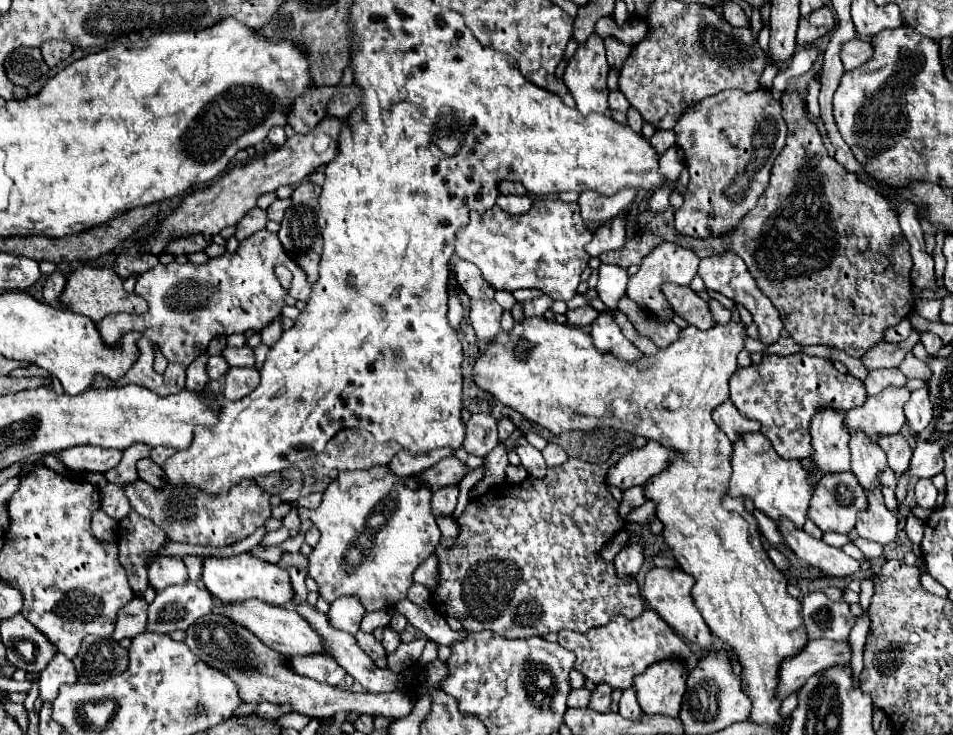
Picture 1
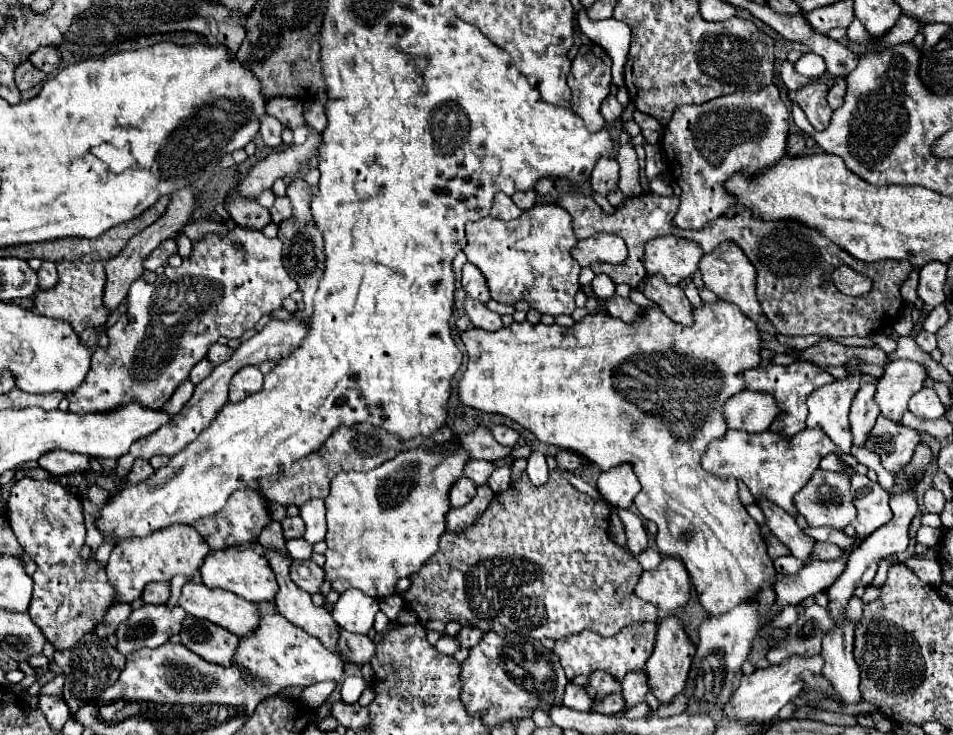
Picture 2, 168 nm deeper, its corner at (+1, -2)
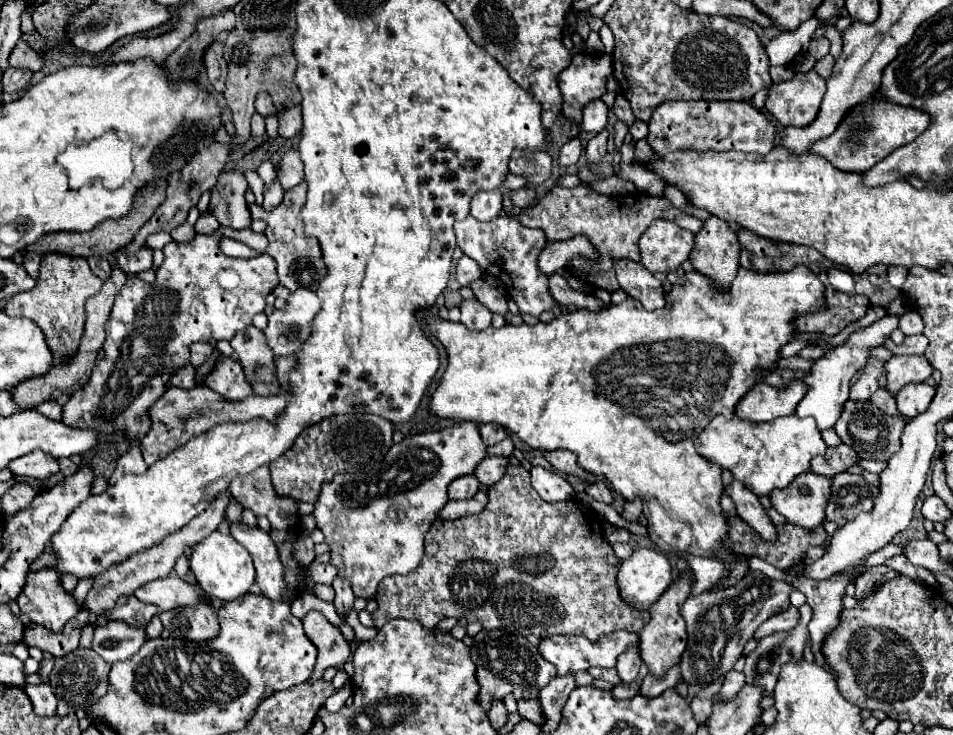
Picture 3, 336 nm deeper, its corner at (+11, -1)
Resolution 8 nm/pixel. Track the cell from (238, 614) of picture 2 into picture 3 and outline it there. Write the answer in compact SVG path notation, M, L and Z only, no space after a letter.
M170 574L166 578L158 578L158 580L152 580L144 586L140 586L134 596L140 600L140 602L146 602L146 604L154 604L158 606L160 612L164 610L172 610L172 608L178 608L178 606L192 606L192 604L198 604L198 598L202 596L204 592L194 586L194 584L188 584L186 580L178 578L176 574Z

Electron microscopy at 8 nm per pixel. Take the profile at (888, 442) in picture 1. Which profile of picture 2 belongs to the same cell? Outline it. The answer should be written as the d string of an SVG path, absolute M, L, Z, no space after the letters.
M878 417L874 429L870 431L870 439L866 441L866 449L880 455L884 469L898 473L902 465L910 463L910 457L918 443L918 431L894 423L886 417Z

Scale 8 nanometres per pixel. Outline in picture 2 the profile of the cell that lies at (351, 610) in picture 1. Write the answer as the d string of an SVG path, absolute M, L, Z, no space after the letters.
M348 589L340 595L332 609L332 617L350 633L368 633L374 623L374 615L380 611L374 597L366 597L360 589Z

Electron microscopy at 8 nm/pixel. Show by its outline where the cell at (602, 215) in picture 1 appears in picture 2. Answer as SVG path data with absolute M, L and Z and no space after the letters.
M600 159L590 177L590 185L592 185L592 191L600 193L602 197L616 193L618 191L618 163L612 159Z

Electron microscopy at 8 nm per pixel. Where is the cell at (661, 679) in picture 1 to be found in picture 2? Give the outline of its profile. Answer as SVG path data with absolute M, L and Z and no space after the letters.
M668 615L664 621L660 621L658 625L658 637L656 637L656 645L654 645L654 653L652 657L646 661L646 677L648 677L648 687L652 691L652 695L660 701L660 703L670 703L674 701L674 697L684 691L686 685L686 677L690 671L690 663L694 657L696 649L694 645L688 641L686 633L684 633L684 625L680 619L676 619L674 615Z

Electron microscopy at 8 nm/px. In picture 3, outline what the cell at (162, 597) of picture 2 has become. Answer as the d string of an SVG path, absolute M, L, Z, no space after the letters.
M122 596L112 610L104 612L104 616L108 622L126 622L132 628L146 628L156 612L158 608L154 604L144 604L136 600L136 596Z

